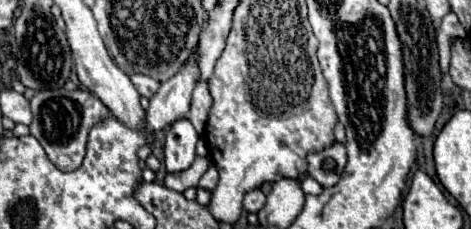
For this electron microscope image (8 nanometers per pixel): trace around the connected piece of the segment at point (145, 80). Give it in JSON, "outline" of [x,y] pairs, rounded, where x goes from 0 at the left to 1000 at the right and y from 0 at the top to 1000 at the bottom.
{"outline":[[[276,323],[276,349],[285,367],[285,384],[306,419],[306,428],[323,428],[335,384],[340,384],[340,358],[318,341],[318,332],[306,332],[306,323]]]}

